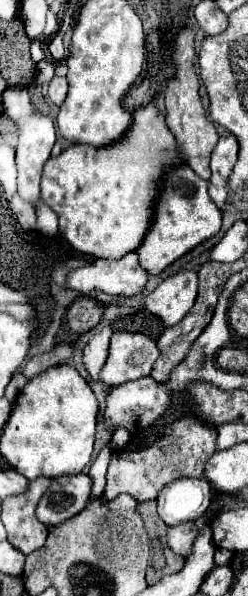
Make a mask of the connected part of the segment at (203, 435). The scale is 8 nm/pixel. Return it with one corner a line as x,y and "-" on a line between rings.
183,418
179,422
169,424
165,428
165,436
147,450
113,452
107,470
107,486
101,500
109,502
119,494
131,494
139,502
145,502
145,500
155,500
163,484
169,484
179,476
207,480
205,464
215,454
215,440
217,440
217,430
211,424
199,418

